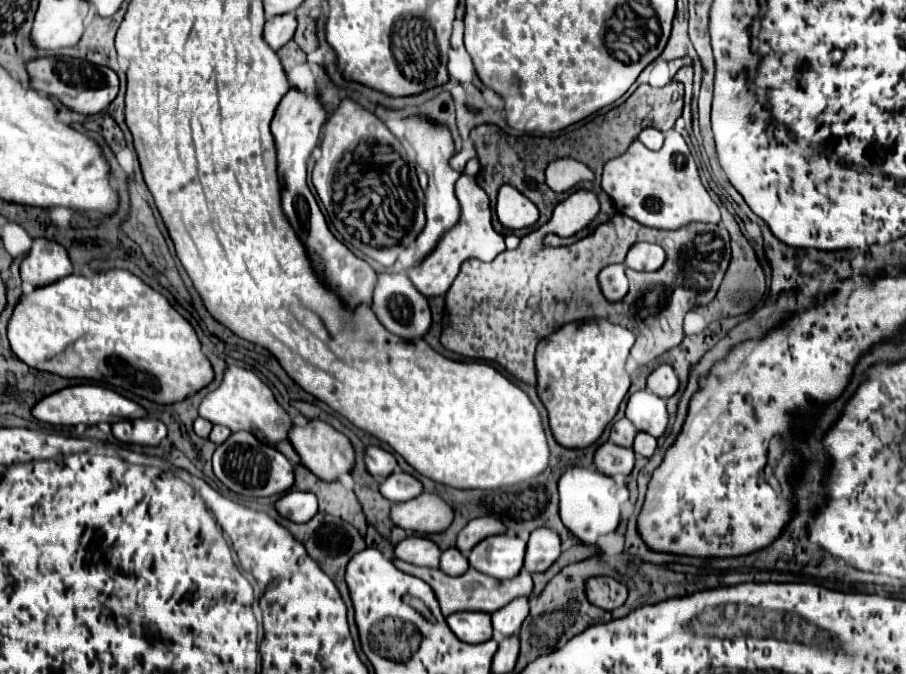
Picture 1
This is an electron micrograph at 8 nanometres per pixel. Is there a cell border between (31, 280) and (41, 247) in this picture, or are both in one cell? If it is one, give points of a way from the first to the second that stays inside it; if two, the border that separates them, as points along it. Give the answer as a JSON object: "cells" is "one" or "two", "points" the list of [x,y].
{"cells":"one","points":[[35,265]]}

